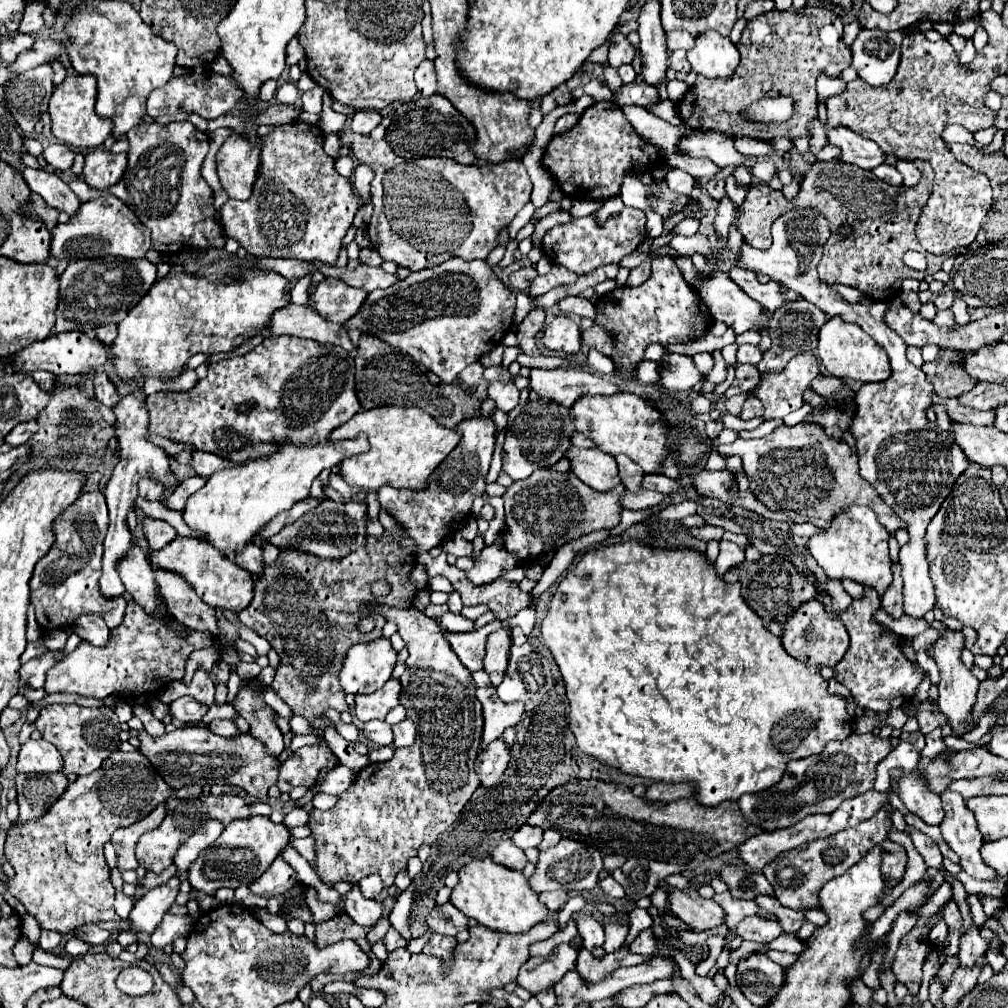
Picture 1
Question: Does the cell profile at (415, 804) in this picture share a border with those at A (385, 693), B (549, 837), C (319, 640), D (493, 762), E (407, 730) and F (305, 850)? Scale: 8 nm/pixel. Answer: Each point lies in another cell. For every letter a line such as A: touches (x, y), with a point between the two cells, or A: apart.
A: touches (399, 691)
B: apart
C: touches (395, 606)
D: touches (475, 769)
E: touches (415, 735)
F: touches (313, 848)

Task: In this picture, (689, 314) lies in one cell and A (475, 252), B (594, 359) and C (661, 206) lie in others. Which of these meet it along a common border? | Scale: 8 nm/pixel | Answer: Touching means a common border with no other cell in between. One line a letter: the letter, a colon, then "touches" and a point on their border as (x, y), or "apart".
A: apart
B: touches (606, 355)
C: apart

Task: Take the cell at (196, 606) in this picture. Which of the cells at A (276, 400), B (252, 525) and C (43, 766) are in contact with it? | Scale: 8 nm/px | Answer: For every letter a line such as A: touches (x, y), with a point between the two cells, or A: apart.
A: apart
B: apart
C: apart

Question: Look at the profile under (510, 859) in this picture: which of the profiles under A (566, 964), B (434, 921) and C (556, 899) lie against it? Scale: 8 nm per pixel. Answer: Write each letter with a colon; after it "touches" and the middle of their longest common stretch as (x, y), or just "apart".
A: apart
B: apart
C: apart

